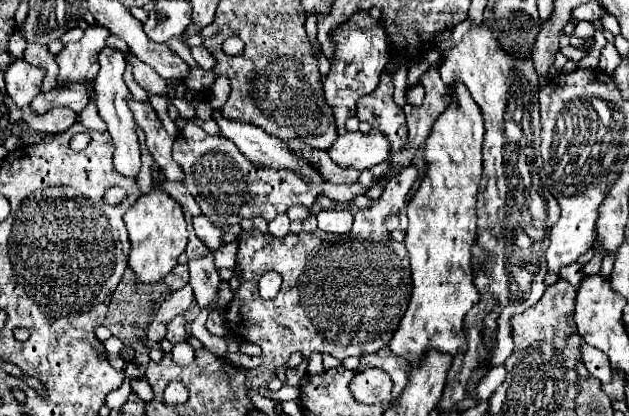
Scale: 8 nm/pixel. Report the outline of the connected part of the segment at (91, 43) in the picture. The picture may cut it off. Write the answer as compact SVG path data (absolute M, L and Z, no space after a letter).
M95 23L85 29L81 41L63 47L63 51L55 57L59 65L59 85L75 83L77 79L95 79L99 71L97 53L105 47L105 39L109 35L111 31L105 25Z

